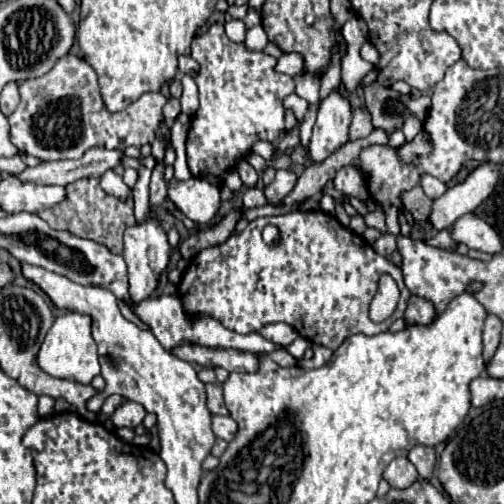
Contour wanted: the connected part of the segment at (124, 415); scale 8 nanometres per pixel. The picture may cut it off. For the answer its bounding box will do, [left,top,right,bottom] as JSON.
[112,402,146,428]

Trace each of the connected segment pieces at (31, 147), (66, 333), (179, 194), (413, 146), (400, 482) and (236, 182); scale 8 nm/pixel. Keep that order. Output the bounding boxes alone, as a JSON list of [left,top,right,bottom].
[[8,54,166,160],[38,312,100,384],[168,178,220,226],[396,130,433,164],[384,458,418,488],[222,169,243,192]]

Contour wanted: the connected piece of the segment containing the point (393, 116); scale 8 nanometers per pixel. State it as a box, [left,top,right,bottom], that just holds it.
[364,84,430,134]

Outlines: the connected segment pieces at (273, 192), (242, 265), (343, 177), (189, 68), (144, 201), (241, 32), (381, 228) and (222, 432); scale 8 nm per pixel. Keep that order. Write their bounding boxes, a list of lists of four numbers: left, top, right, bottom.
[[264,170,296,206],[178,210,410,350],[334,166,368,200],[178,56,198,76],[134,166,150,224],[226,20,246,44],[364,212,386,234],[212,416,236,442]]

